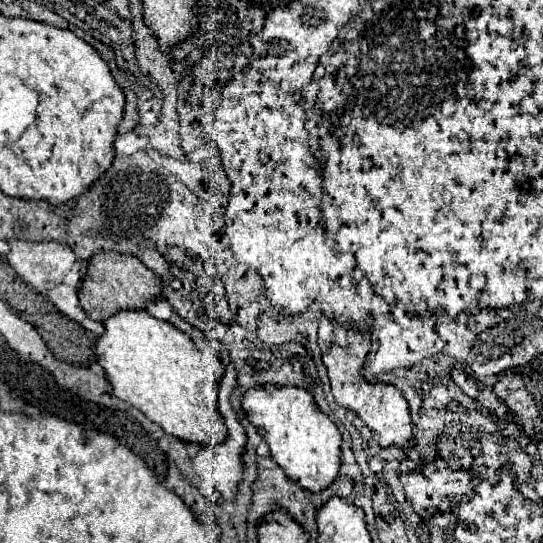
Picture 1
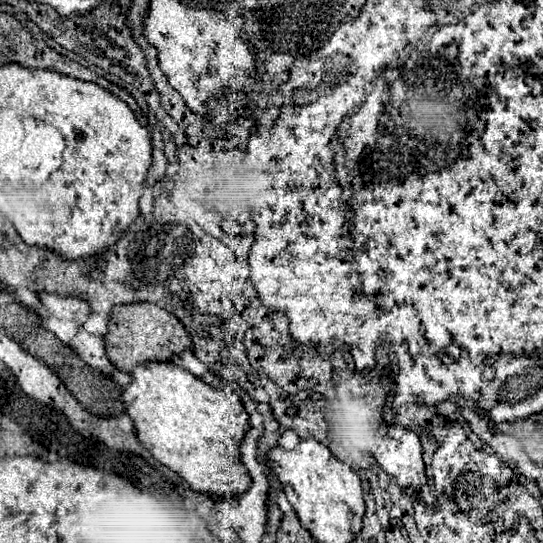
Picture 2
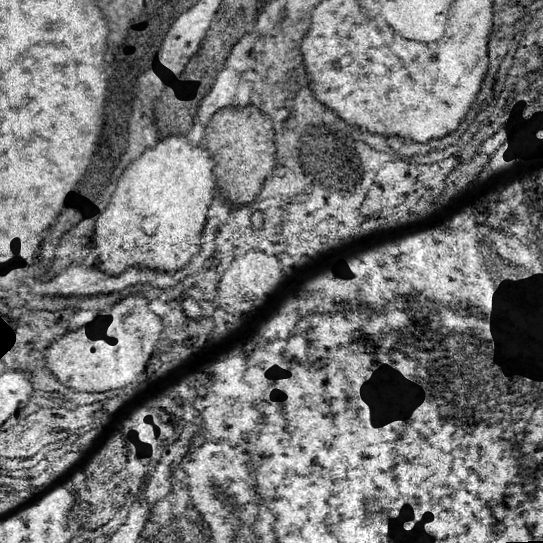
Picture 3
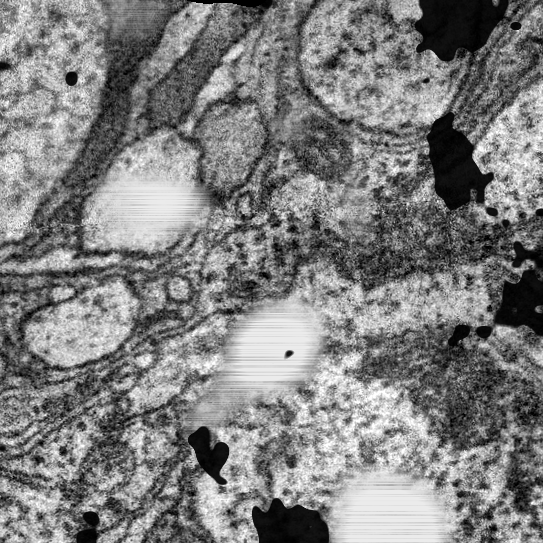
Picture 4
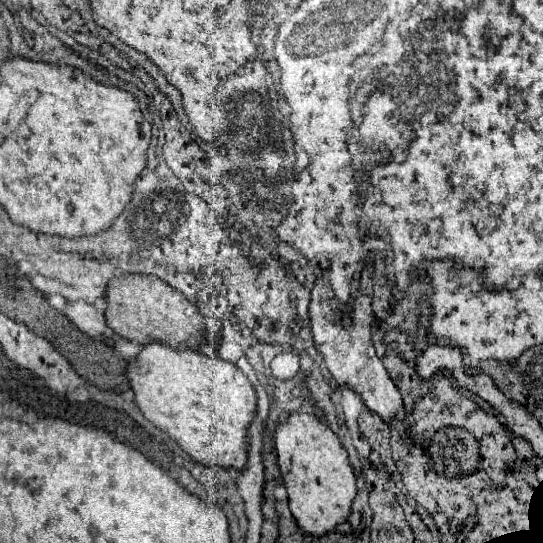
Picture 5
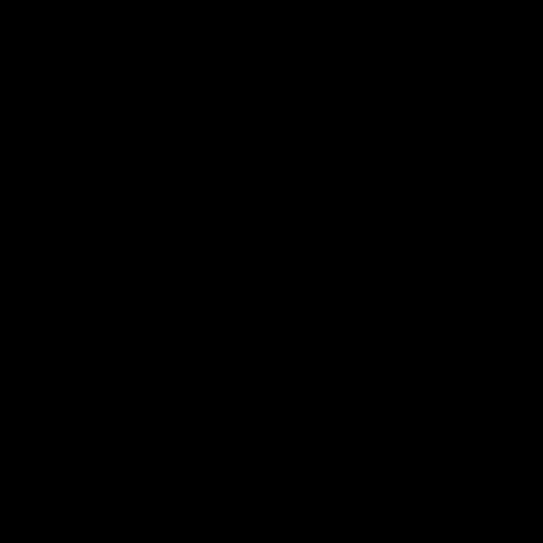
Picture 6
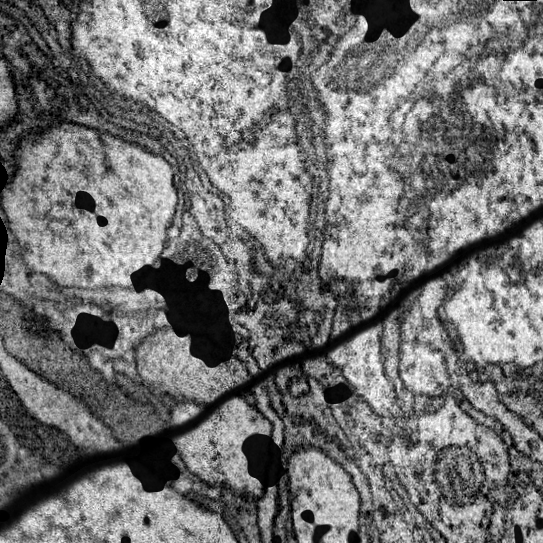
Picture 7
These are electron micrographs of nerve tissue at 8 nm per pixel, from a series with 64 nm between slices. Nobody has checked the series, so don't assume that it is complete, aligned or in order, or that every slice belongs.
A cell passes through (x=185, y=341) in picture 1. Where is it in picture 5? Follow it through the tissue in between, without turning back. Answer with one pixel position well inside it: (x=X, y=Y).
(x=206, y=404)

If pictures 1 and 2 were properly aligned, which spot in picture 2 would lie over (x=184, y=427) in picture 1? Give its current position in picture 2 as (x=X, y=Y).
(x=201, y=473)

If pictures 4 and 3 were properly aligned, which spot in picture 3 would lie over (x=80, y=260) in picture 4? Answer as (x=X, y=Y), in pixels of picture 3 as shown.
(x=92, y=287)

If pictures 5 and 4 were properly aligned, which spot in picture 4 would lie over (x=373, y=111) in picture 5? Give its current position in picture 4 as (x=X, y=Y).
(x=439, y=362)

